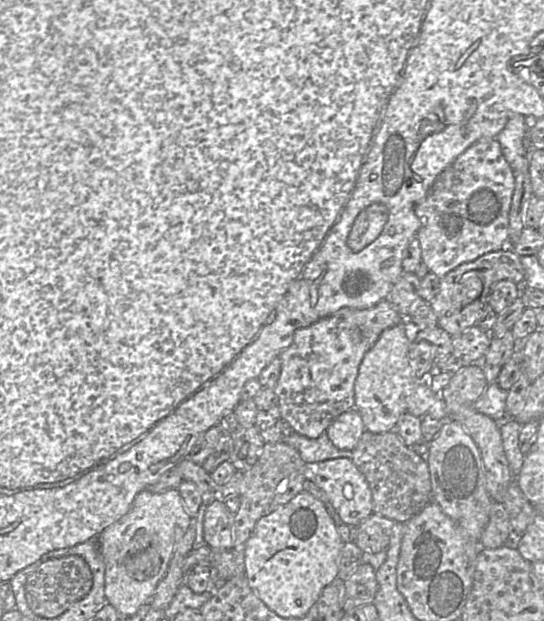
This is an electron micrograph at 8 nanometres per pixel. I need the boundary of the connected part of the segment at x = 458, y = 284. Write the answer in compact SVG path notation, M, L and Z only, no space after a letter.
M511 248L486 253L474 261L466 262L449 271L440 278L440 288L430 302L438 326L451 337L459 336L466 329L475 326L488 305L488 294L492 284L500 280L510 280L524 286L524 269L517 255Z

